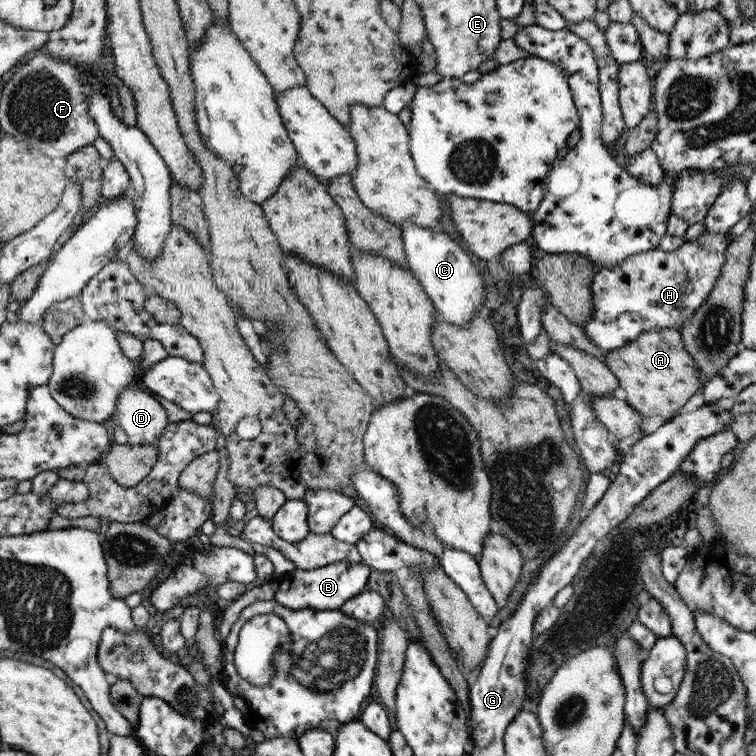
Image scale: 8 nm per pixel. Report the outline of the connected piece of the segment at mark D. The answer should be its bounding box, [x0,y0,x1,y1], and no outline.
[105,384,169,445]

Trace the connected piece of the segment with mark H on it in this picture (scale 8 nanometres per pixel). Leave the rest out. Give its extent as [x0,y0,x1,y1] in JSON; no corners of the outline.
[582,230,731,352]

